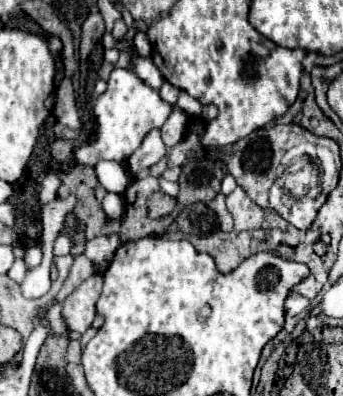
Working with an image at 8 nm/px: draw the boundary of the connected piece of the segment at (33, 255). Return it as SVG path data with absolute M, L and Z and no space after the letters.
M37 245L35 249L27 249L27 253L25 253L25 265L27 265L27 269L35 269L41 263L41 257L43 257L41 245Z

